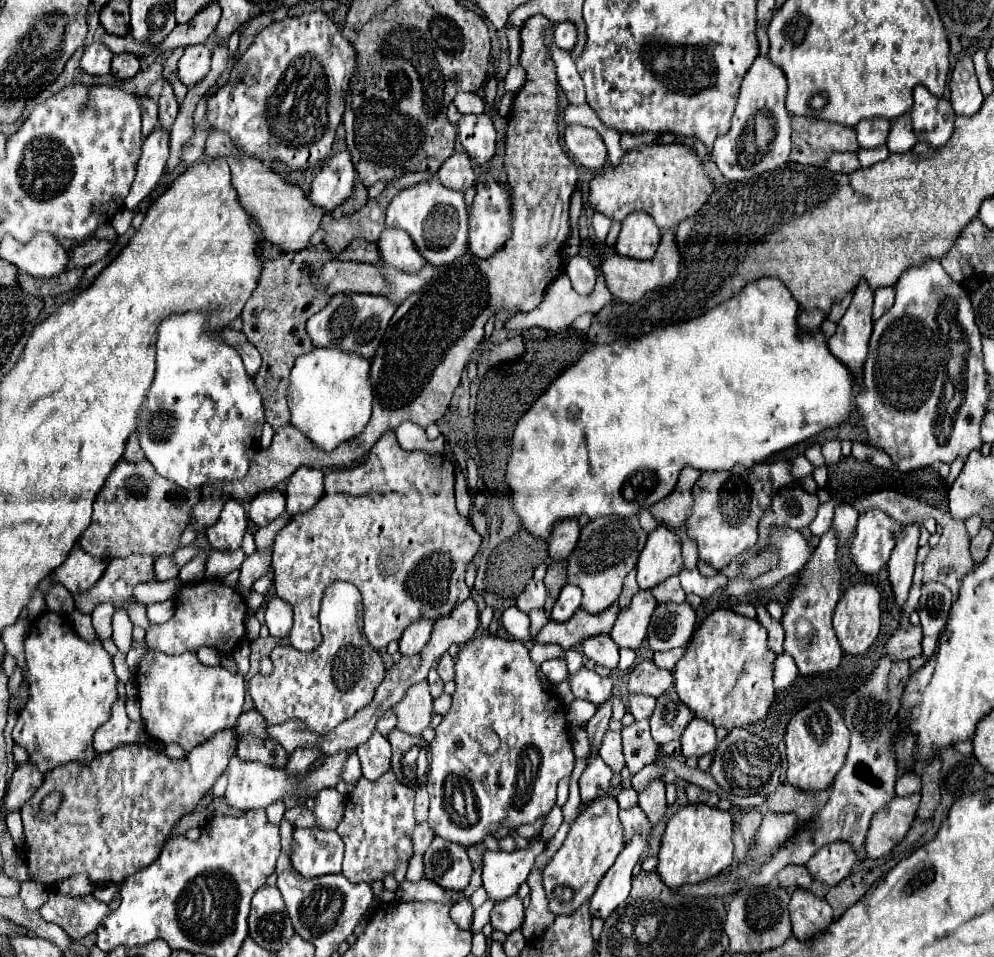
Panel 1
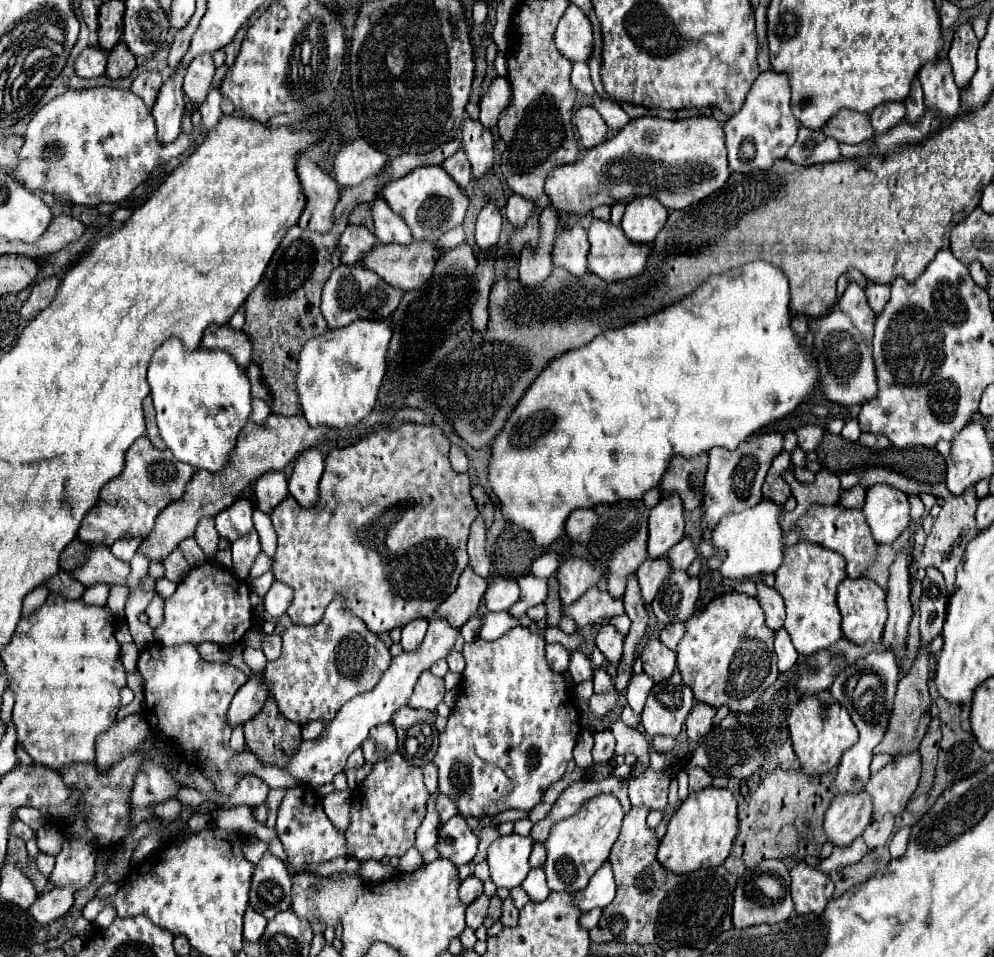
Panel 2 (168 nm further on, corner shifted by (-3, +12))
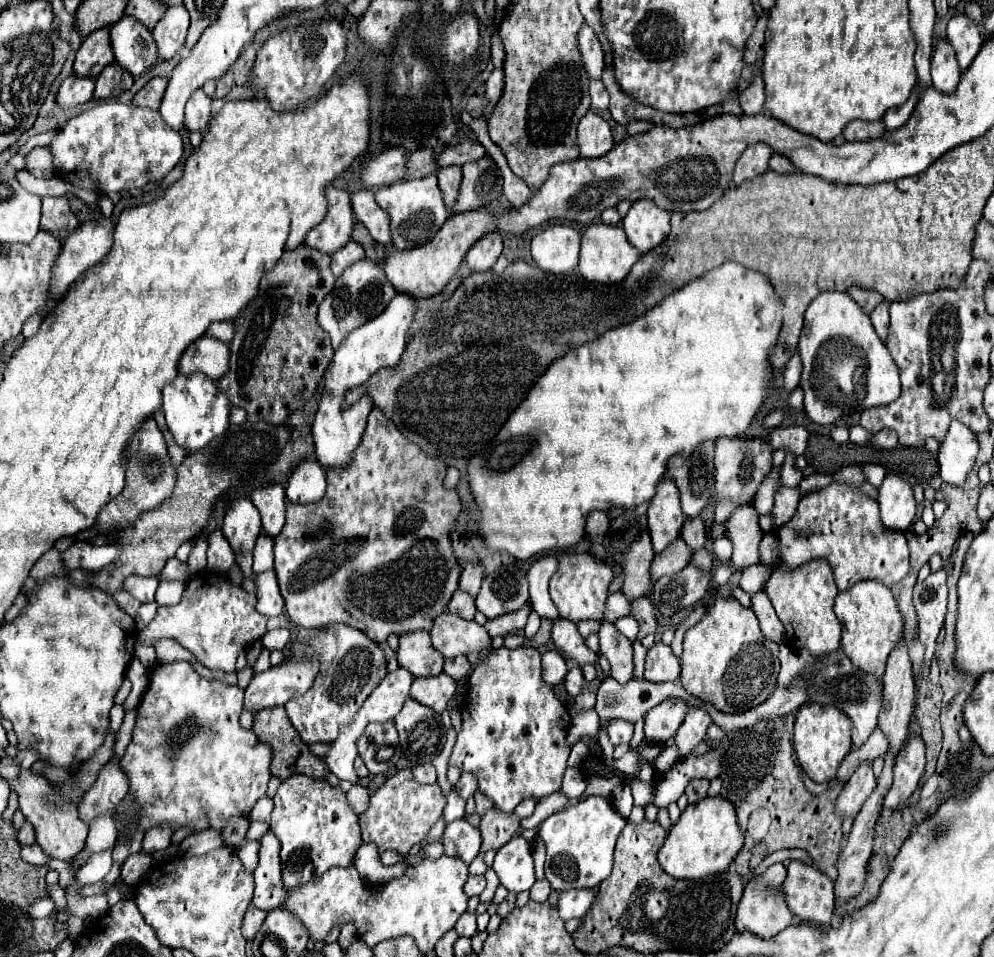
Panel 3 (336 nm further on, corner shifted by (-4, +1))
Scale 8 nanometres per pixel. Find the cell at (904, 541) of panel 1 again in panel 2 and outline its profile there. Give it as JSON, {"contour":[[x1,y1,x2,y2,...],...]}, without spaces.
{"contour":[[902,550,894,564,890,566,890,580,888,580,888,622,884,628,884,642,890,644,894,652,902,652,902,646,906,642,908,624,912,618,912,606,910,606,910,554]]}

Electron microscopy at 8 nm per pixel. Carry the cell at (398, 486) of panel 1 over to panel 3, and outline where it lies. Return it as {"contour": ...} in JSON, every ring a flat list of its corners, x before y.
{"contour":[[373,407,369,413,367,429,363,433,363,441,355,451,351,467,347,467,343,471,337,471,337,469,327,471,325,497,319,503,309,503,309,505,287,503,287,521,285,521,281,533,273,541,275,541,275,573,277,573,277,581,279,581,279,591,285,599,285,611,287,611,289,619,297,627,305,627,305,629,321,629,331,623,345,623,349,627,355,627,355,629,367,633,375,643,383,643,389,633,403,635,403,633,409,633,415,629,429,631,433,627,433,619,437,615,441,615,441,611,447,609,451,595,457,591,457,583,459,583,459,575,461,575,461,567,453,555,451,539,449,539,451,525,455,523,457,515,461,513,461,503,459,503,455,489,449,491,443,487,445,471,447,471,447,465,443,463,443,459,429,457,415,443,409,443,403,437,403,433,397,429,397,425,393,421,389,421,381,413,379,407]]}

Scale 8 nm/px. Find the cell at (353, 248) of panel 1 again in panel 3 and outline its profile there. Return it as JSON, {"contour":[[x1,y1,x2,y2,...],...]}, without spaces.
{"contour":[[349,241,345,247,341,247,339,251,335,251,331,255,331,271,333,271,333,275,339,277,349,265,353,265,359,259,365,259,363,247,359,243,355,243,355,241]]}

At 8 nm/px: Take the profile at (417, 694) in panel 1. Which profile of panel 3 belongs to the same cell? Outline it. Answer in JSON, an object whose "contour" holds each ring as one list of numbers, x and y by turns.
{"contour":[[441,673,437,677,419,677,411,685,411,697,419,703,425,703,427,707,433,707,433,711,441,713,453,695,457,693,457,683,447,673]]}

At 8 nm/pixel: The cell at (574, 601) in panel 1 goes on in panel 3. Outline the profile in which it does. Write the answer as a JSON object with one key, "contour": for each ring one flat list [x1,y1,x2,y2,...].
{"contour":[[561,551,557,553,559,567,555,575,549,581,549,593,551,599,559,611,561,617,577,623,581,619,597,619,603,621,605,603,609,597,609,583,613,581,615,573,609,565,595,559,591,553,569,553]]}

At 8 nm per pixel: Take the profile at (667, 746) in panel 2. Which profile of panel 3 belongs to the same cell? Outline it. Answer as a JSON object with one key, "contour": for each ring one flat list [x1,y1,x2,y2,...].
{"contour":[[645,745,645,747,639,749,639,761,641,763,645,763,645,761,651,763,659,753,661,753,661,747,659,745]]}

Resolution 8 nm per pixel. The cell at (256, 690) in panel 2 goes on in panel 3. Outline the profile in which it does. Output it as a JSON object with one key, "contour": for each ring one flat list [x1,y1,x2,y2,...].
{"contour":[[317,657,287,659,265,673,257,673,245,689,245,709,261,711,285,705,289,699,303,695,319,673]]}

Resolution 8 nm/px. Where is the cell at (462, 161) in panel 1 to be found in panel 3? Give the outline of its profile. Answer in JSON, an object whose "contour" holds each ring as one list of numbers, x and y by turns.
{"contour":[[457,165,441,167,441,169,437,169,435,175,437,175,437,181,439,181,439,189,443,193,445,205,451,211,451,205,455,203,457,191,459,191,459,185,461,185,461,167,457,167]]}

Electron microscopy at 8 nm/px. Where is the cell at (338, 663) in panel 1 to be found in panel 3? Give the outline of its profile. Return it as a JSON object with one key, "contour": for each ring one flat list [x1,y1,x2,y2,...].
{"contour":[[329,625,313,639,295,643,291,655,317,655,321,659,321,669,311,689,303,697,295,697,285,705,287,715,305,743,333,743,339,729,347,727,355,719,355,713,361,709,369,693,387,675,385,653,379,649,379,645,365,633,347,625]]}

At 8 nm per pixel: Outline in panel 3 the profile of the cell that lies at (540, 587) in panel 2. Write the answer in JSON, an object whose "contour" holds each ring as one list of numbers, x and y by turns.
{"contour":[[525,605,523,609,519,611,513,611,513,613,505,613,505,615,499,615,499,617,493,617,493,619,487,619,487,623,483,625,487,629,487,633,491,637,495,635,507,635,511,631,517,631,517,629,523,629,525,627,525,619,529,615,531,607]]}

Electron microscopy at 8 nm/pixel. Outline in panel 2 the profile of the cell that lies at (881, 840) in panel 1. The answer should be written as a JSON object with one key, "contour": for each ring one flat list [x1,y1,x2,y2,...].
{"contour":[[900,756,880,772,872,774,868,782,868,796,872,798,872,822,882,820,884,814,900,816,912,798,920,780,920,756]]}

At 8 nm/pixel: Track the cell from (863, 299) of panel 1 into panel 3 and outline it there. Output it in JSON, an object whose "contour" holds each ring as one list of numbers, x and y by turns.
{"contour":[[825,291,811,301,805,311,797,349,803,363,799,383,803,389,803,407,807,417,819,425,829,425,843,415,891,403,901,393,899,369,891,353,877,339,869,315,861,311,849,293]]}

